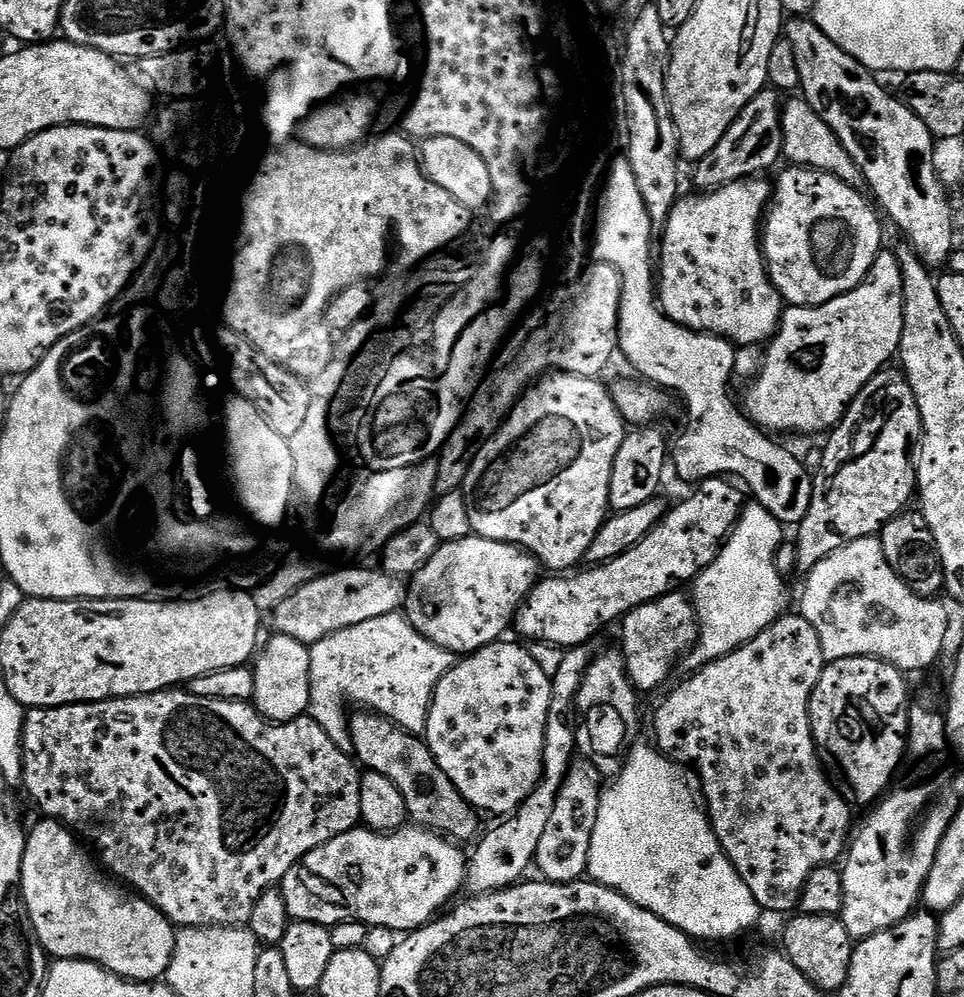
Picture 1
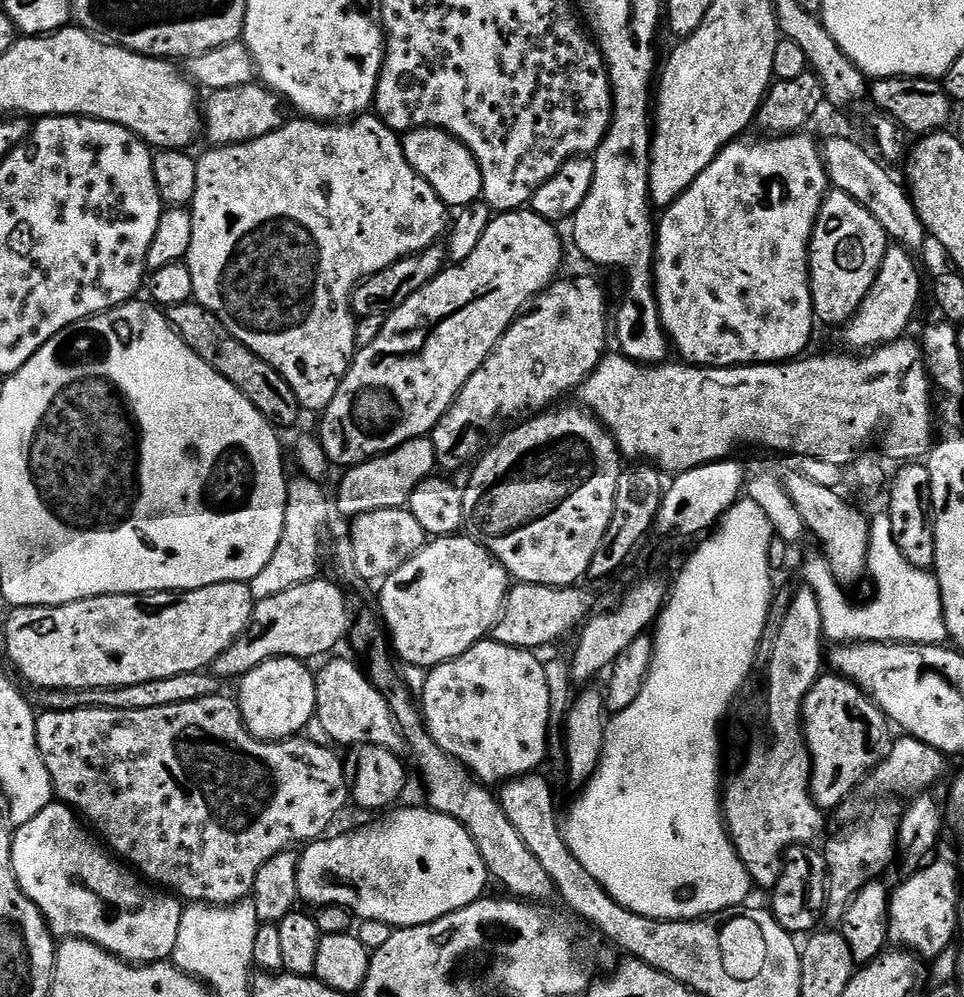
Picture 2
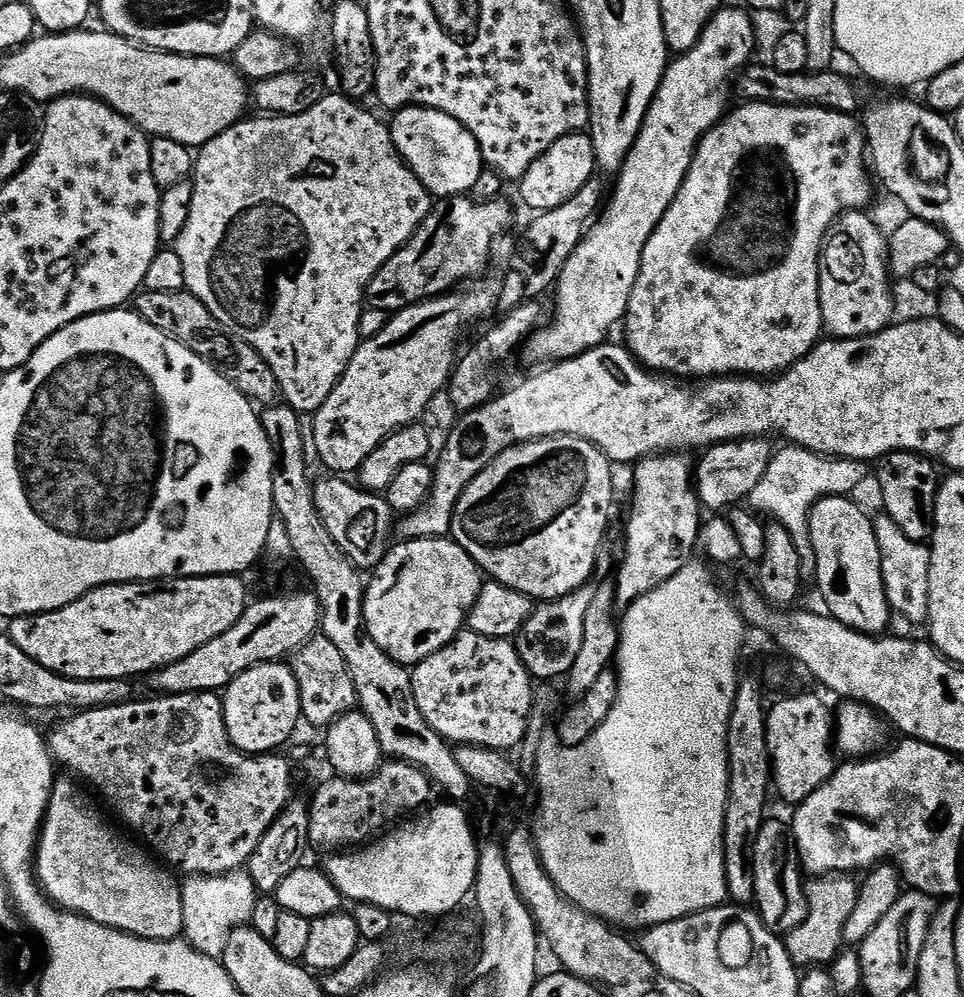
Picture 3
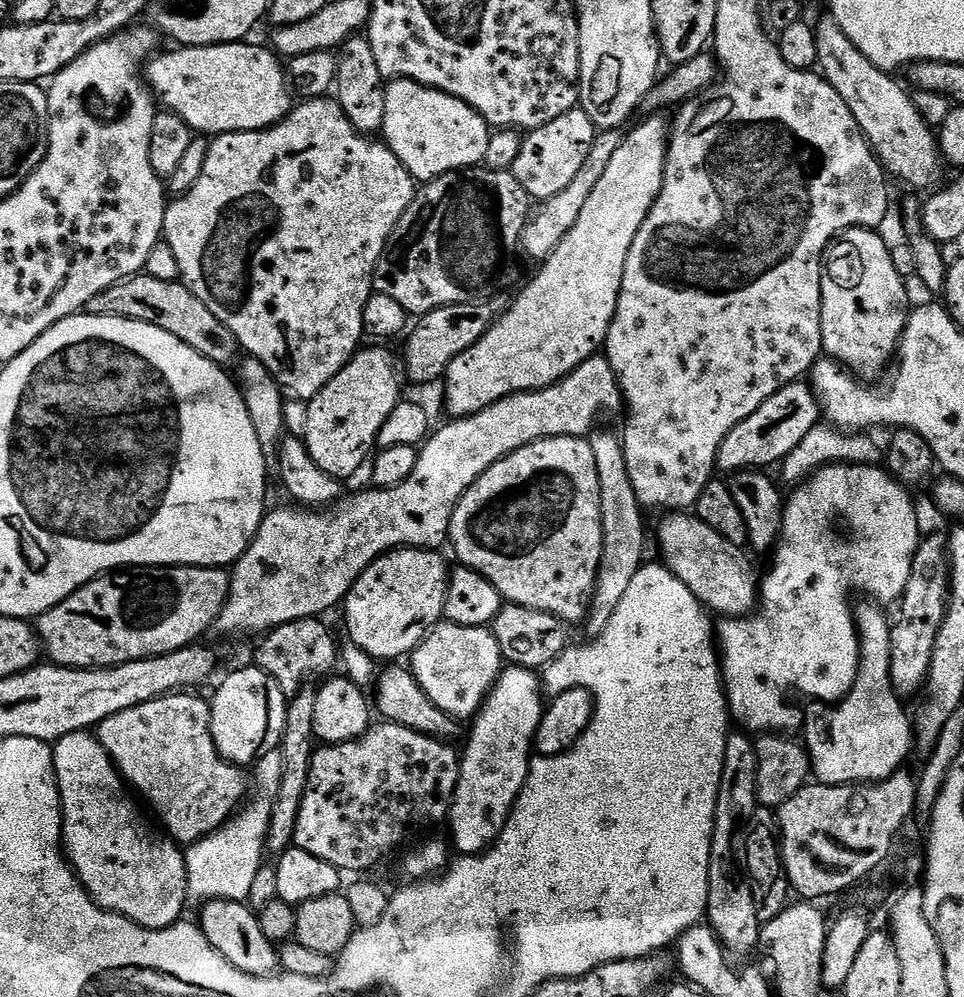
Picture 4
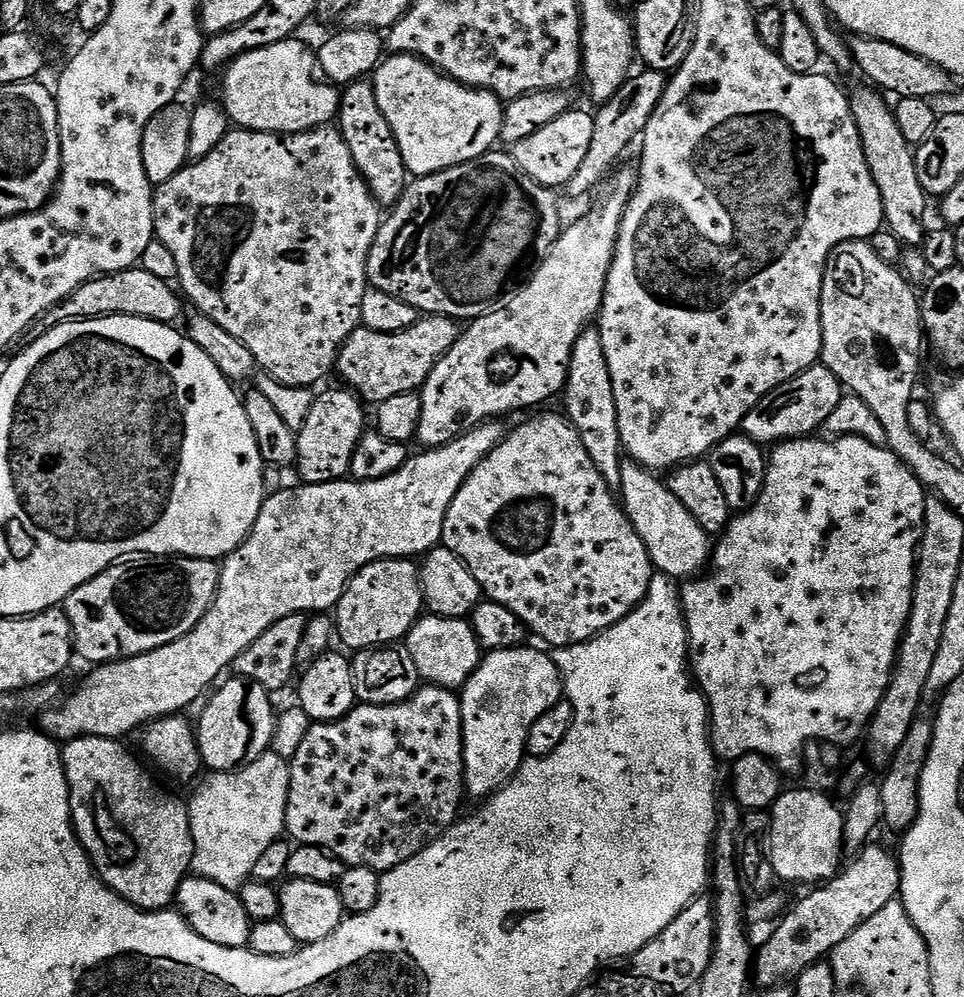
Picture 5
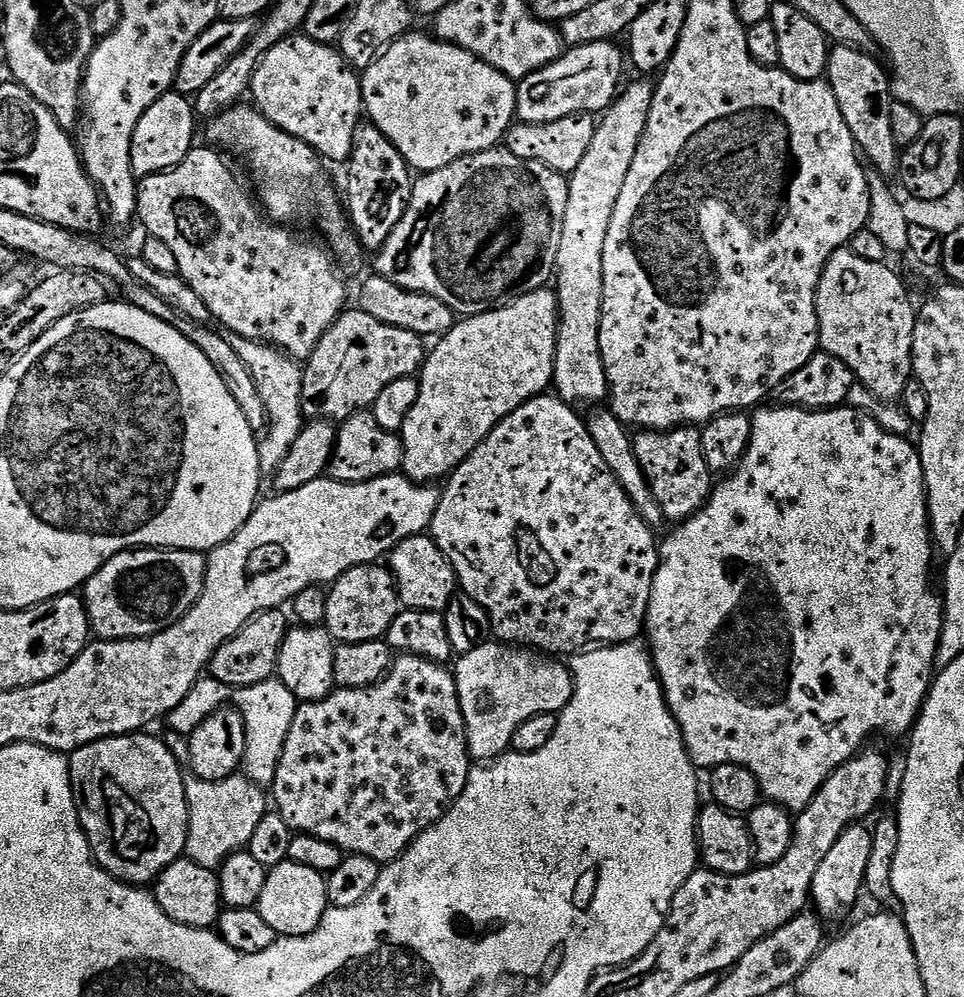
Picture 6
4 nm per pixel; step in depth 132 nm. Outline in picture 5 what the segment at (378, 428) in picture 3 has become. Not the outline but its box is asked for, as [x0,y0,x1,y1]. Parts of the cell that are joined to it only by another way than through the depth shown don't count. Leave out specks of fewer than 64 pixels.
[295,386,366,484]

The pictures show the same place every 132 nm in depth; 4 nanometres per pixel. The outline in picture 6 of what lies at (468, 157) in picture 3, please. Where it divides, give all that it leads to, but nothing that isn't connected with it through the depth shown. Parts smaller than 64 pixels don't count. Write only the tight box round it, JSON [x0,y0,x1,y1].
[360,30,517,174]

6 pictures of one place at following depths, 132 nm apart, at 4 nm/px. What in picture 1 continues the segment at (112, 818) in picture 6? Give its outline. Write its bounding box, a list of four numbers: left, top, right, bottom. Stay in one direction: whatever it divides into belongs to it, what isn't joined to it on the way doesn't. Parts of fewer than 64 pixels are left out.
[20,818,177,981]

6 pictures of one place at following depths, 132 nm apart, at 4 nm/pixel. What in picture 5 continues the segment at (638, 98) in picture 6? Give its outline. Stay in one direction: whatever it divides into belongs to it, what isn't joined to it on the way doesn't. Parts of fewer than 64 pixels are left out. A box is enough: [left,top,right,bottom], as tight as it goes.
[563,327,622,489]

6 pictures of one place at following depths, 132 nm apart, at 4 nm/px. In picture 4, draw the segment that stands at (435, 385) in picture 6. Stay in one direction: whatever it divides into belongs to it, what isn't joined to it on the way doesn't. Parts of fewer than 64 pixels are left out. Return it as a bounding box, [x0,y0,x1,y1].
[442,114,670,417]

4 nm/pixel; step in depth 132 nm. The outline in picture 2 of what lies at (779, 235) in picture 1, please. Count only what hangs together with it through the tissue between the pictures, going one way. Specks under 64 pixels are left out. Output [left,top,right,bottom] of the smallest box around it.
[808,191,890,326]

